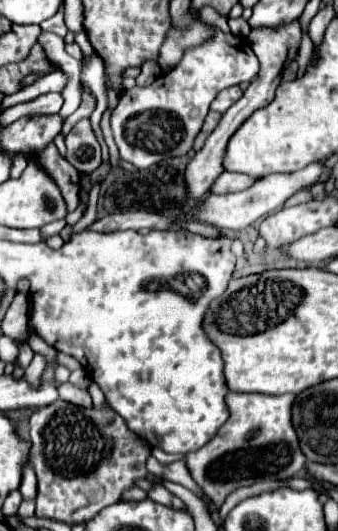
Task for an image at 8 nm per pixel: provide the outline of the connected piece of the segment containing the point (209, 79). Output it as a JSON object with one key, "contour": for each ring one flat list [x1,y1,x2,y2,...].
{"contour":[[216,31,210,41,188,49,172,71,158,75,148,87,136,85,122,91,118,107,112,111,112,133,120,157,138,169,146,169,164,159,186,155,192,149,196,133,202,129,214,97,226,87,252,81,258,69,258,57,244,37]]}

